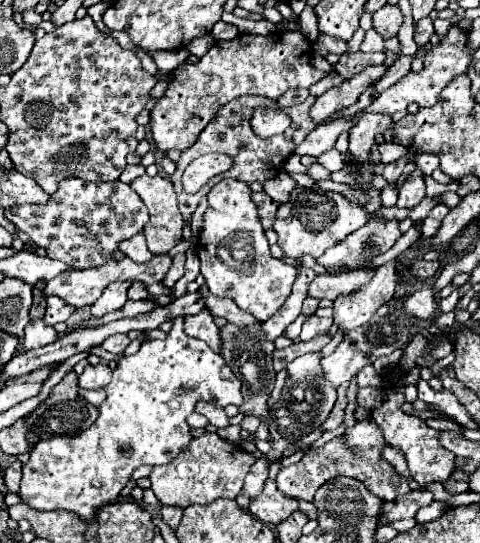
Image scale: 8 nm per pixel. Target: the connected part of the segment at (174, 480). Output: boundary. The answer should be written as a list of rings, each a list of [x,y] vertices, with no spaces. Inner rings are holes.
[[[204,432],[202,436],[192,438],[186,446],[186,452],[180,452],[170,464],[152,468],[152,490],[162,504],[180,508],[186,508],[190,504],[208,504],[218,498],[236,498],[254,460],[256,458],[244,452],[240,446],[222,440],[214,432]]]

